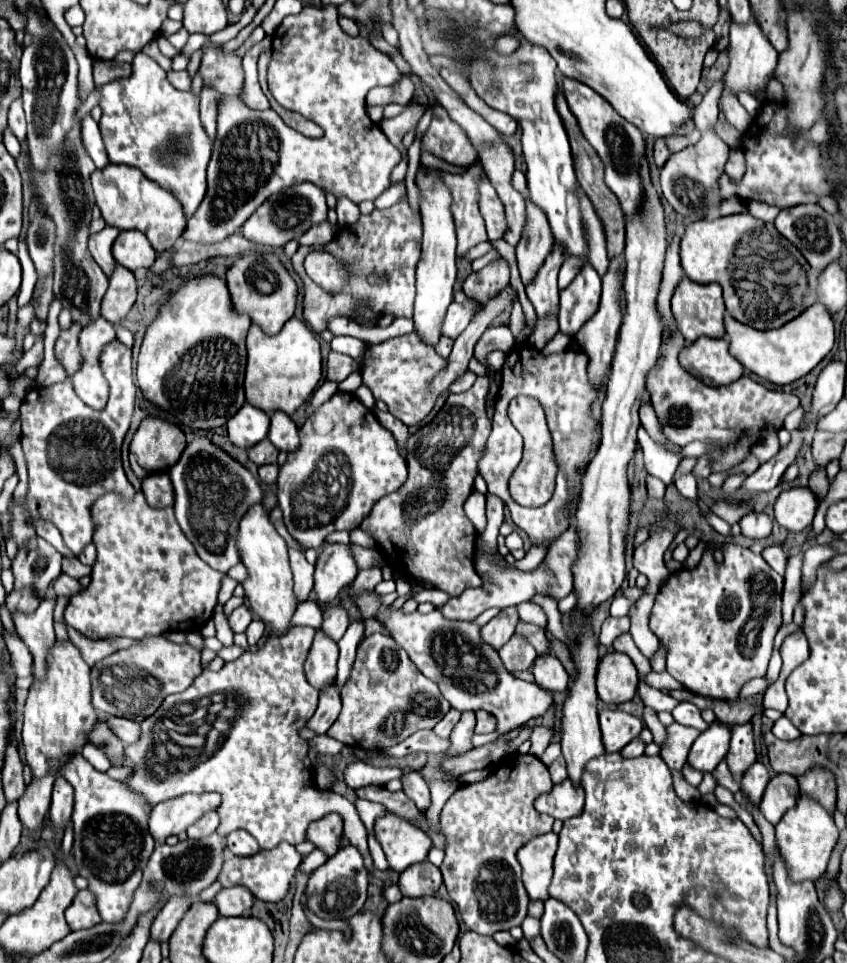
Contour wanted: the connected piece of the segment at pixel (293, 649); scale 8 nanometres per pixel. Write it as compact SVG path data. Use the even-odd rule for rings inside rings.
M292 627L284 637L270 637L266 645L252 653L246 651L232 663L224 663L218 673L202 671L182 693L168 695L160 709L142 721L142 737L138 743L126 747L128 759L136 765L132 779L126 783L144 795L152 807L160 801L178 797L182 793L216 791L222 795L222 805L217 809L220 824L216 830L222 837L236 829L246 829L260 845L260 849L272 849L280 841L298 845L306 841L306 829L312 821L318 821L326 813L340 813L344 819L344 833L352 845L356 845L364 859L369 874L388 881L391 871L375 868L366 843L366 829L356 813L356 807L338 793L322 793L314 785L312 761L308 757L308 741L300 737L300 729L312 717L318 705L318 693L308 685L304 677L304 661L308 657L316 629ZM188 729L194 729L194 739L186 739Z

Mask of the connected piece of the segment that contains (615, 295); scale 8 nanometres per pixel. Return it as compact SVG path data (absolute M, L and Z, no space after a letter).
M620 253L620 257L612 257L610 265L608 265L608 273L602 277L602 297L600 297L600 309L586 321L584 329L580 329L580 333L576 333L576 343L588 353L590 357L590 365L588 365L588 375L592 379L592 383L596 387L600 387L600 397L596 399L596 403L592 405L592 415L596 421L600 421L602 417L602 401L606 395L604 389L604 379L608 377L610 371L610 363L614 357L614 347L616 347L616 337L622 325L622 307L620 307L620 279L616 277L616 273L620 273L620 261L624 261L624 255Z

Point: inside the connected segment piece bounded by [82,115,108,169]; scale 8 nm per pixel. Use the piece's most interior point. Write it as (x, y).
(90, 131)

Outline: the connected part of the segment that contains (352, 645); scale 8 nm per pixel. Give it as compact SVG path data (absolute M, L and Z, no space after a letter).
M356 619L348 625L344 637L338 641L338 647L340 647L338 675L336 675L338 687L342 687L350 677L350 669L352 669L352 663L354 663L354 657L356 657L356 647L362 641L362 637L364 637L364 621Z

